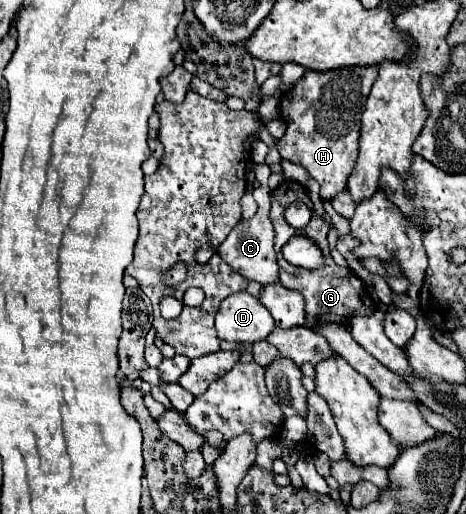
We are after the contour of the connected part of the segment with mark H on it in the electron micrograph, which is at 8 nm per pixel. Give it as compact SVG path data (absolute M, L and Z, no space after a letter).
M378 65L340 67L330 71L306 71L280 99L280 115L286 121L286 135L278 141L282 159L302 165L318 183L320 197L332 199L346 189L348 175L358 155L358 131L362 105L376 79Z

